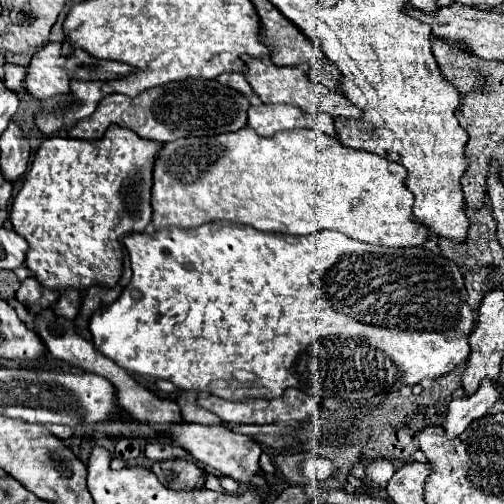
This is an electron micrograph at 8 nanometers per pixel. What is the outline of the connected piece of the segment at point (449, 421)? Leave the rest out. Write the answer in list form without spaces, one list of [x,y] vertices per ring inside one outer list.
[[[485,380],[477,390],[477,394],[451,400],[445,420],[441,424],[447,438],[457,438],[457,434],[461,434],[475,418],[485,416],[499,396],[501,396],[501,384],[493,386],[491,380],[489,382]]]

